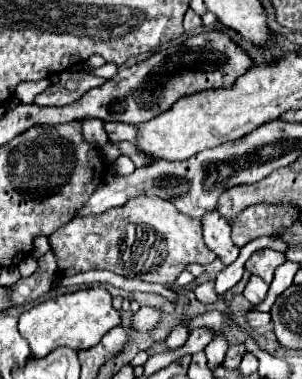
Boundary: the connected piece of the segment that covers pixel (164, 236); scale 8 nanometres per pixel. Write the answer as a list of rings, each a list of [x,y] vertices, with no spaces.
[[[137,196],[125,206],[89,218],[75,216],[69,224],[49,236],[49,244],[61,276],[73,276],[87,270],[109,270],[145,282],[169,284],[181,274],[185,264],[199,262],[207,266],[215,260],[215,254],[201,238],[201,222],[181,214],[169,200],[157,196]]]

